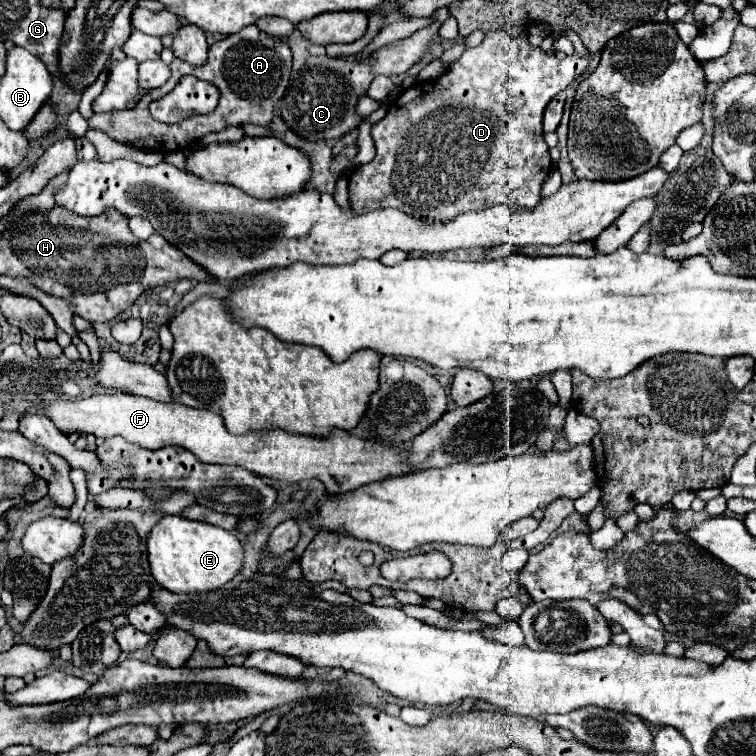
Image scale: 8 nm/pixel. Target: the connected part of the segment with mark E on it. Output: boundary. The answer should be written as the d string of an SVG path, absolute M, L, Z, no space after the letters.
M164 516L150 532L148 562L154 580L170 592L212 592L230 582L242 568L240 540L218 526L194 522L184 516Z

